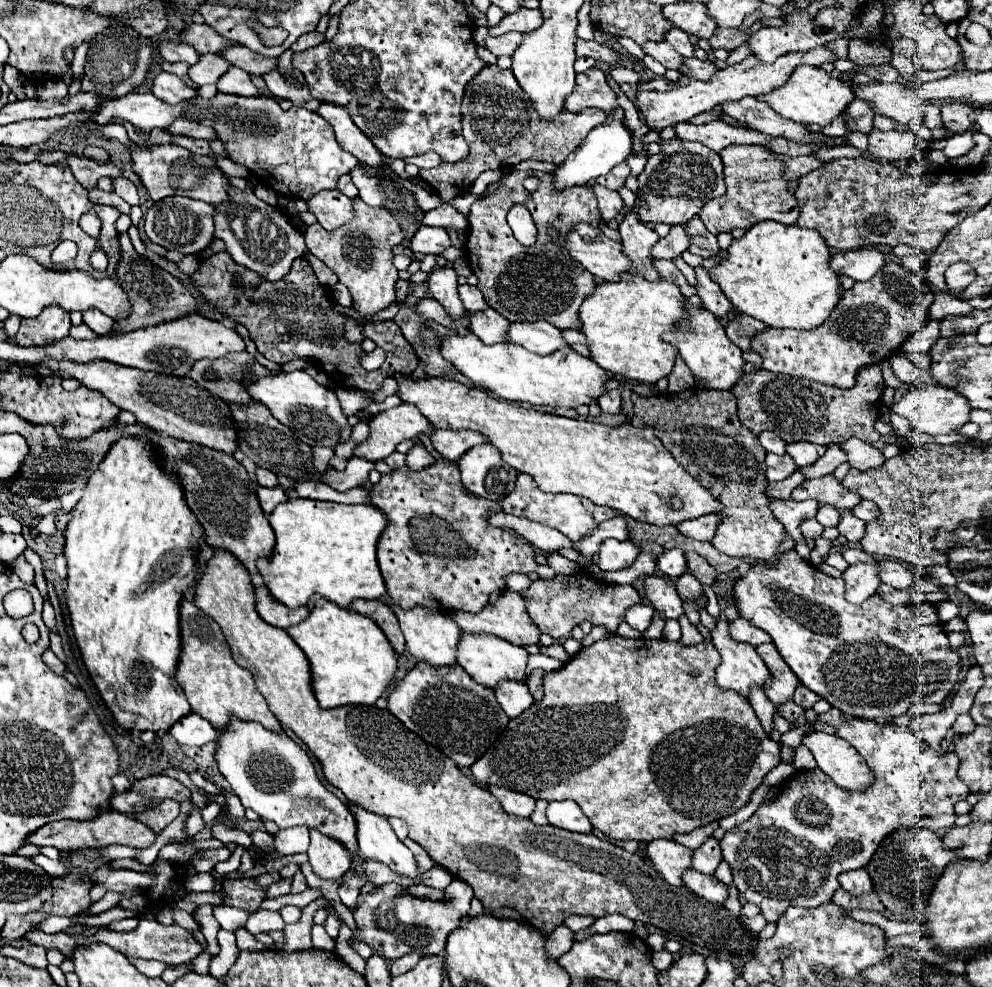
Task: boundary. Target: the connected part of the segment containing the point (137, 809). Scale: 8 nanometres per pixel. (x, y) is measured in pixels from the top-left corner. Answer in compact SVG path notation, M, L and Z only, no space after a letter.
M154 775L140 781L134 781L134 789L120 795L114 793L110 805L118 809L120 813L142 813L146 807L160 803L162 799L174 799L178 803L190 799L190 789L186 789L176 779L170 779L166 775Z

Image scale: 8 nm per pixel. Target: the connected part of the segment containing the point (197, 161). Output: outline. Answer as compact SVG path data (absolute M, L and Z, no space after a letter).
M156 145L144 151L134 147L132 161L134 161L134 171L140 175L142 185L148 189L154 201L160 201L170 195L184 195L190 199L206 201L210 205L218 205L230 197L228 189L232 187L232 183L222 171L218 171L216 159L212 157L194 155L192 151L186 151L184 147L178 145Z

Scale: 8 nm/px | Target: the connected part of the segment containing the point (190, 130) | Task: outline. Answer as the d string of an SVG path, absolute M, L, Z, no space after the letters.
M184 119L174 121L166 131L172 131L172 133L176 131L176 133L182 133L186 137L198 137L198 139L206 139L206 141L218 139L218 135L216 135L216 131L212 127L204 127L204 125L196 123L196 121L184 121Z

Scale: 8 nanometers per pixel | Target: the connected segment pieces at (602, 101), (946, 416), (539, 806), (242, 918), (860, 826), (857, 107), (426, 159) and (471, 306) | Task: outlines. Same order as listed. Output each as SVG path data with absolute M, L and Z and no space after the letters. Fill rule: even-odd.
M598 67L588 69L586 73L576 75L576 87L566 99L568 111L582 111L586 107L600 107L612 117L612 109L618 109L616 93L610 89L604 79L604 71Z
M920 385L912 391L908 391L900 401L892 405L894 413L906 417L916 431L928 433L928 435L950 435L958 433L968 421L970 421L970 403L952 387L942 387L942 385Z
M542 799L536 801L536 809L534 809L534 813L530 815L532 823L536 823L536 825L548 825L548 819L546 819L546 807L548 807L546 801L542 801Z
M220 905L220 907L214 907L212 915L220 923L222 929L236 931L238 927L246 925L246 919L250 917L250 911L244 911L244 909L238 909L238 907L230 907L230 905Z
M830 709L828 713L818 715L818 719L824 719L835 728L835 734L848 741L864 757L868 767L874 771L876 781L870 789L858 793L838 789L822 771L798 771L790 781L782 785L770 805L758 807L748 821L732 831L726 831L720 847L724 859L732 867L734 883L740 895L756 903L762 917L770 923L776 923L790 905L820 907L824 903L830 903L834 891L840 887L838 875L864 867L878 849L880 841L890 831L900 827L926 827L932 831L952 827L956 821L954 803L970 793L968 787L956 777L956 753L944 753L944 757L936 755L924 739L918 739L912 733L910 727L878 725L864 719L846 719L838 709ZM930 817L936 817L936 823L922 823L922 819Z
M854 99L850 103L850 107L844 111L844 115L850 119L848 127L852 131L860 131L860 133L866 133L866 135L872 131L874 107L870 107L870 103L866 103L864 99Z
M432 151L432 153L424 153L424 155L410 157L410 159L406 159L406 163L414 163L420 169L432 169L432 167L438 167L442 163L442 159Z
M460 285L460 299L462 299L462 303L464 303L464 307L466 307L466 311L484 311L486 307L488 307L488 303L486 303L486 299L484 299L484 295L482 295L482 291L478 291L478 287L472 287L472 285Z

